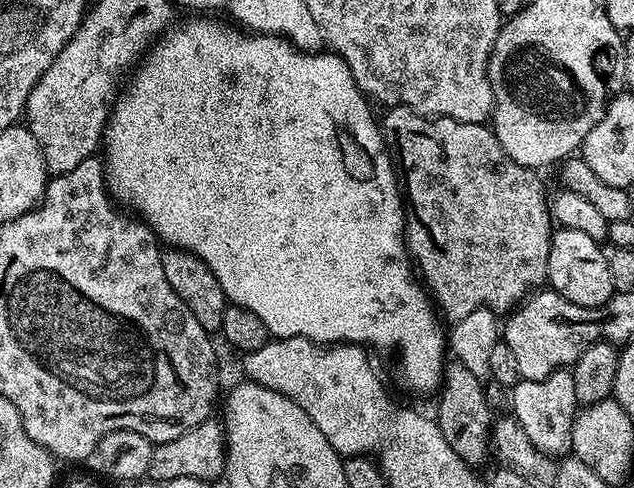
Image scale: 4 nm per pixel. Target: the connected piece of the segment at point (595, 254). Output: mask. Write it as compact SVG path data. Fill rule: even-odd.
M564 228L554 229L549 253L548 285L559 296L579 304L583 308L604 306L615 291L611 284L611 272L607 269L609 259L602 243L591 240L584 232L575 232Z

